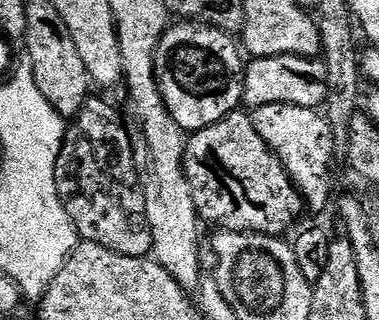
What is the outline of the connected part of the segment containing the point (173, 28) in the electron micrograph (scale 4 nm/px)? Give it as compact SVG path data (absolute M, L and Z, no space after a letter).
M202 22L172 23L168 27L167 33L161 38L161 42L154 52L154 65L156 76L159 79L159 89L171 117L177 122L177 126L183 128L184 133L199 132L203 128L213 126L243 104L245 60L241 55L240 45L236 41L235 45L231 40L234 39L228 33Z

